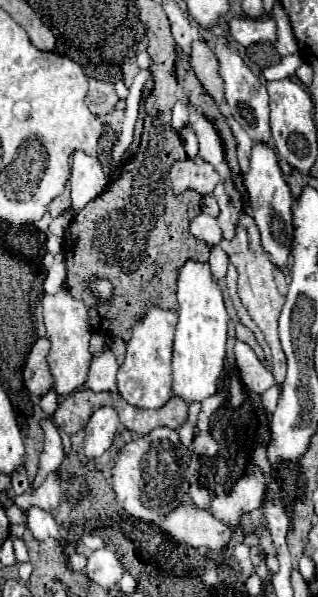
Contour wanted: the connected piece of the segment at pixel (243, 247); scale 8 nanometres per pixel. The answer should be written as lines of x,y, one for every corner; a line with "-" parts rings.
240,210
240,218
238,218
238,226
236,226
236,236
232,242
222,242
220,244
222,250
228,252
230,262
236,266
238,270
238,294
242,298
242,304
246,306
246,310
250,312
252,320
256,322
256,326
262,330
270,350
272,350
272,374
274,374
274,382
280,388
280,384
284,384
284,372
286,372
286,364
284,364
284,350
280,346
280,338
278,338
278,318
282,312
282,304
284,298
280,296
276,284
274,284
274,264
270,262
268,252
262,248
260,242
260,232
252,220
252,216
248,212

